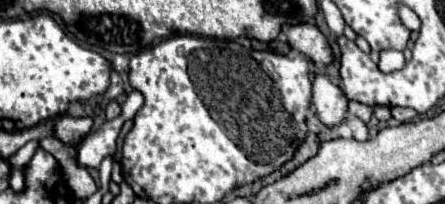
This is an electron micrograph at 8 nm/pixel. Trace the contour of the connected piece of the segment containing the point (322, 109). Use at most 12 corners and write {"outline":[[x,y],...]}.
{"outline":[[316,76],[312,104],[328,128],[346,120],[348,98],[326,76]]}

